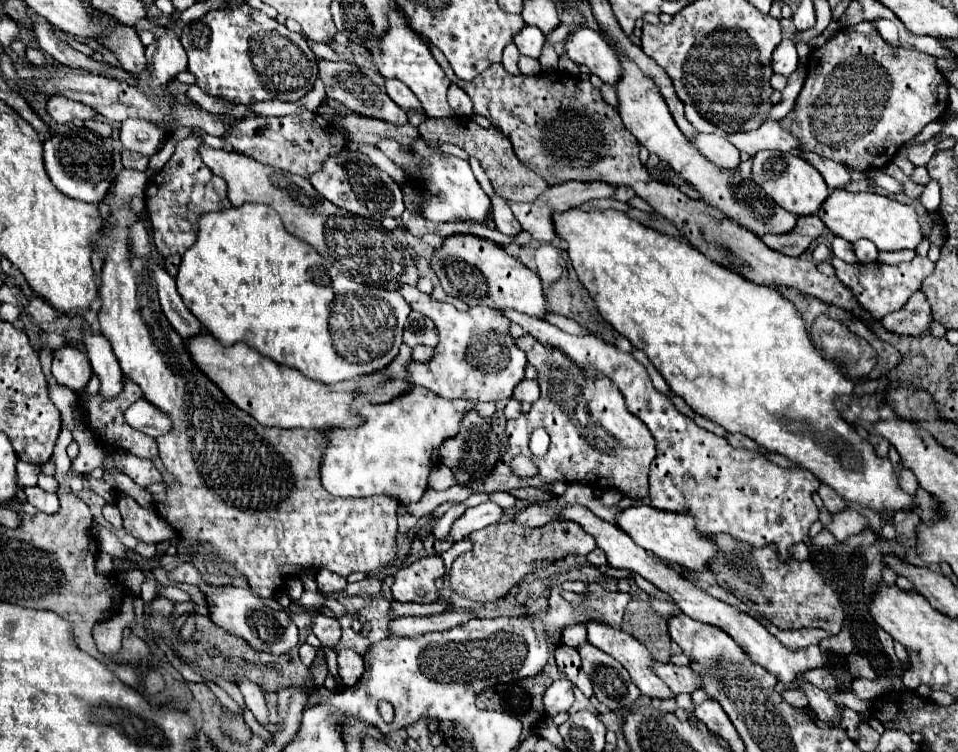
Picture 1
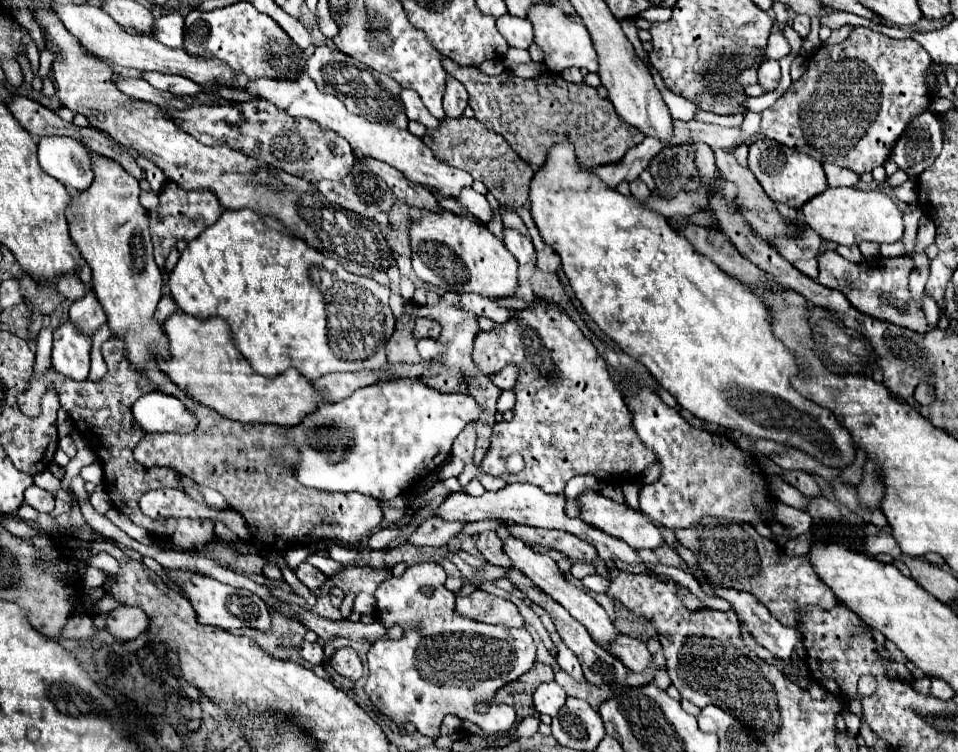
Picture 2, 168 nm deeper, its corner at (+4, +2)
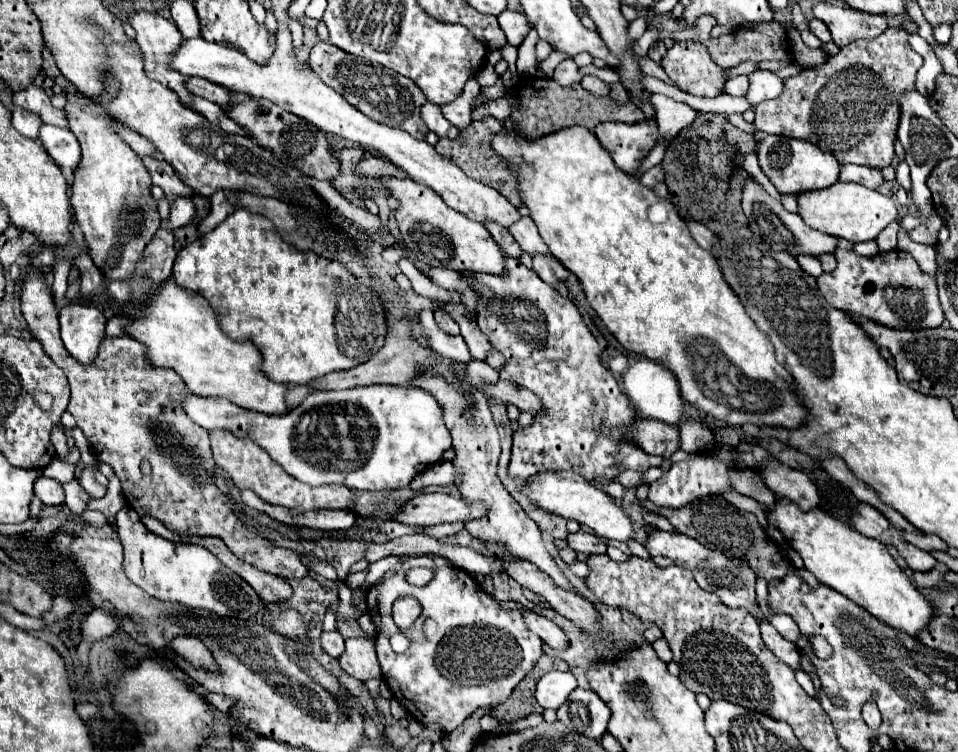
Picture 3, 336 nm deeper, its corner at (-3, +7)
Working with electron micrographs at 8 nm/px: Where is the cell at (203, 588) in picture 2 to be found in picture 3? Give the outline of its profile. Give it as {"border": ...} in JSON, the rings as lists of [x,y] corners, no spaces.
{"border":[[[124,506],[116,514],[116,532],[124,546],[126,576],[158,600],[178,602],[190,608],[204,608],[216,612],[218,616],[242,620],[254,618],[256,612],[264,606],[250,584],[236,576],[228,566],[220,564],[220,560],[216,560],[212,552],[194,544],[174,544],[164,540],[162,536],[144,530],[134,508]]]}

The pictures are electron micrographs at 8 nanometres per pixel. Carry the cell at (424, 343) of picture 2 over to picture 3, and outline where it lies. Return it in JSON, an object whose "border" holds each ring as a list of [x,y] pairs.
{"border":[[[424,308],[424,312],[420,312],[420,324],[422,324],[422,332],[428,338],[428,344],[430,344],[432,350],[436,350],[438,354],[442,354],[446,358],[452,358],[456,362],[470,362],[472,360],[464,338],[462,336],[444,334],[436,326],[430,308]]]}

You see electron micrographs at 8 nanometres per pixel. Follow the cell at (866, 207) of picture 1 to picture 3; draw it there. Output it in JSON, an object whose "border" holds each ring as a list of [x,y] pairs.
{"border":[[[836,182],[824,190],[800,192],[796,198],[798,214],[810,228],[838,238],[846,238],[850,242],[874,240],[890,222],[898,220],[898,206],[894,198],[884,196],[878,190],[864,188],[856,182]]]}

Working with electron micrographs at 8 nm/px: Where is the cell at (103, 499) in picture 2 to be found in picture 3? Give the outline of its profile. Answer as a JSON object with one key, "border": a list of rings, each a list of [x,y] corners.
{"border":[[[96,464],[84,466],[82,474],[78,476],[78,482],[80,482],[80,486],[82,486],[90,496],[94,496],[94,498],[102,498],[102,496],[106,494],[106,488],[104,488],[104,486],[100,486],[100,484],[96,482],[94,472],[96,472]]]}

